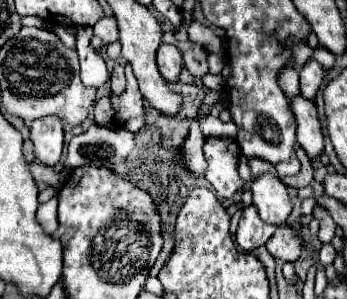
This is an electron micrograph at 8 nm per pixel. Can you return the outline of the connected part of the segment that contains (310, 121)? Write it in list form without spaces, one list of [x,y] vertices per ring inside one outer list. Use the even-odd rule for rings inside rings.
[[[301,94],[291,98],[291,112],[297,120],[297,142],[309,158],[317,158],[323,152],[323,132],[317,118],[315,104]]]

